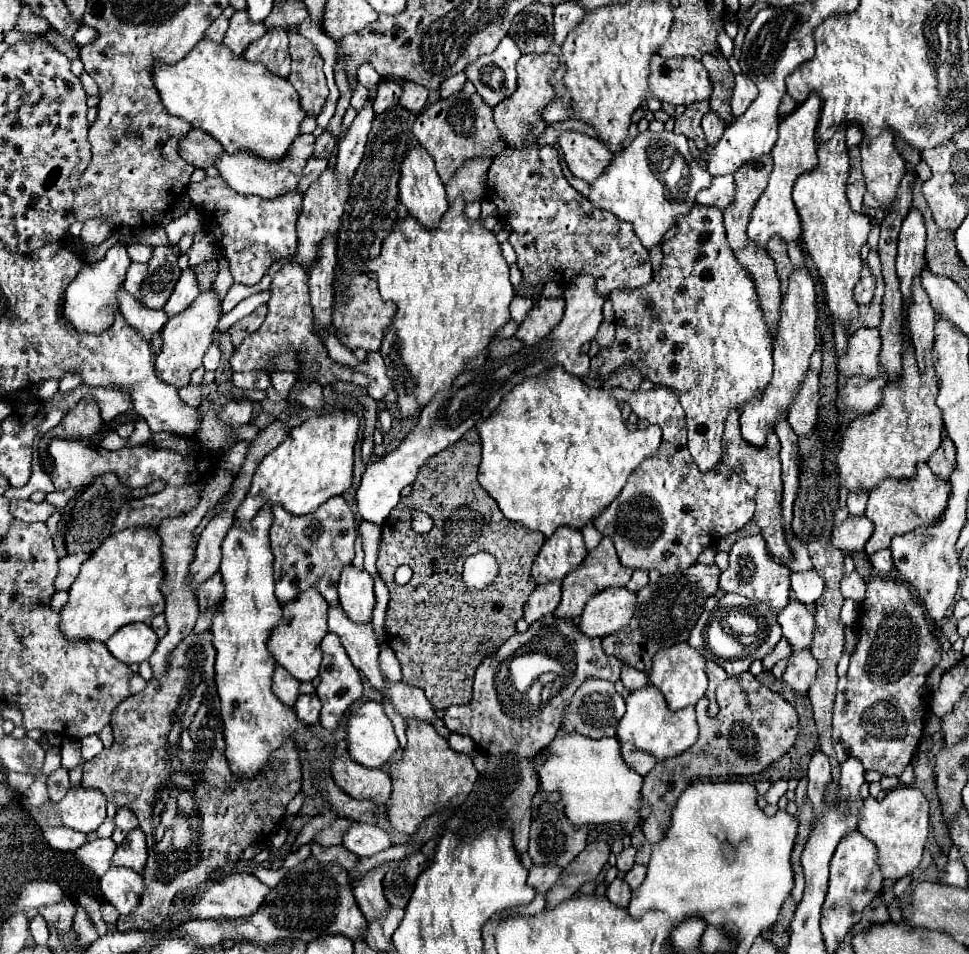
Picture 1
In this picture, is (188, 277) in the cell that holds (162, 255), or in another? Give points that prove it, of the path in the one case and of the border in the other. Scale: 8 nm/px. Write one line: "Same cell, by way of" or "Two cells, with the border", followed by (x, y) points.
Two cells, with the border (163, 310), (163, 307), (165, 306), (167, 299), (169, 299), (171, 293), (173, 293), (175, 285), (177, 285), (179, 279), (181, 278), (182, 270)

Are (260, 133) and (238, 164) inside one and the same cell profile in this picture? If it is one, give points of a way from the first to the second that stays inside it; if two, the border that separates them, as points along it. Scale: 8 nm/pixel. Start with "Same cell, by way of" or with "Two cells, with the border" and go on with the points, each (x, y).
Two cells, with the border (225, 152), (230, 153), (231, 155), (238, 153), (253, 154), (254, 158), (261, 158), (264, 159), (266, 162), (274, 162)

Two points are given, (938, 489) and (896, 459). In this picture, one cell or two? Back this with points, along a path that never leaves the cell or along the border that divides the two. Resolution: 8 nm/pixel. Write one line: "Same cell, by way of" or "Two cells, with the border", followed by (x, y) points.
Two cells, with the border (868, 492), (871, 492), (881, 481), (888, 478), (896, 480), (914, 479), (917, 476), (918, 464), (920, 462), (928, 462)

